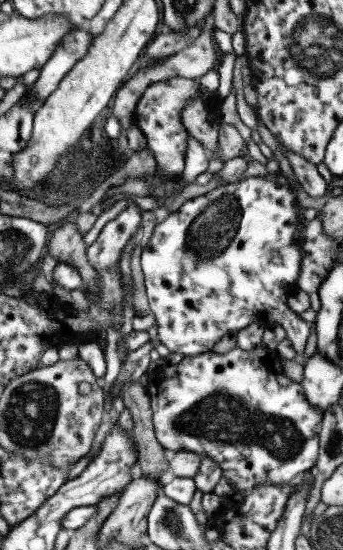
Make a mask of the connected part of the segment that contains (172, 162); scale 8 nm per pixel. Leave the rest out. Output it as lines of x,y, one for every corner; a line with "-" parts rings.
172,77
150,85
140,97
134,111
134,124
144,133
146,148
156,159
158,178
178,178
184,172
186,149
188,149
188,130
184,127
181,114
204,88
195,80
186,77

